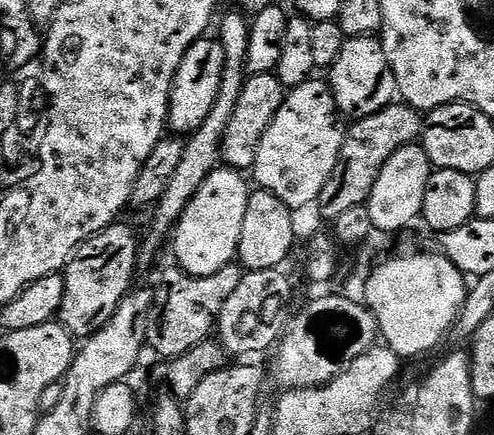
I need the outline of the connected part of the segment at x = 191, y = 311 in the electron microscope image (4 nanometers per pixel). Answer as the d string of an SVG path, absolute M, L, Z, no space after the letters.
M237 263L223 267L223 271L215 271L215 275L202 277L186 273L180 267L172 268L163 270L157 285L152 286L153 302L149 304L145 332L148 348L153 348L164 359L182 357L195 346L210 340L223 311L223 303L231 299L243 276L242 266Z

